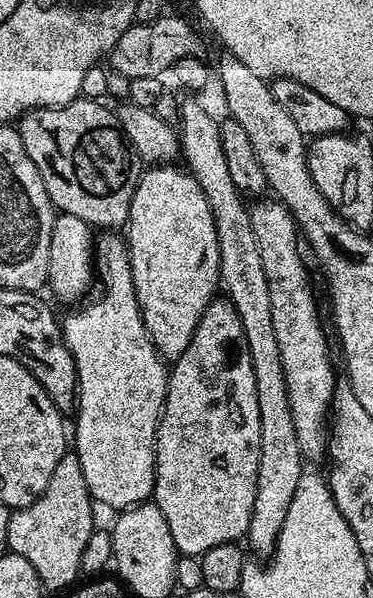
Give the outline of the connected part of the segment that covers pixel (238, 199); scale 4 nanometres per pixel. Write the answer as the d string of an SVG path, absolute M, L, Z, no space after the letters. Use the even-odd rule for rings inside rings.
M184 97L179 100L180 148L182 159L188 162L187 170L196 178L202 193L206 193L208 198L210 211L214 217L214 229L218 233L222 291L242 321L244 336L248 341L254 365L262 433L258 485L254 493L254 509L250 513L246 543L249 548L252 546L258 554L264 555L260 557L268 557L276 550L276 542L282 533L282 521L286 521L290 501L294 501L294 493L298 490L298 481L306 473L304 467L306 459L300 450L298 433L294 429L284 366L282 357L278 353L278 337L274 337L266 269L262 269L262 253L258 253L258 241L254 241L252 213L245 196L230 177L230 169L226 165L226 153L222 153L222 137L217 116L212 116L196 99L199 98Z

